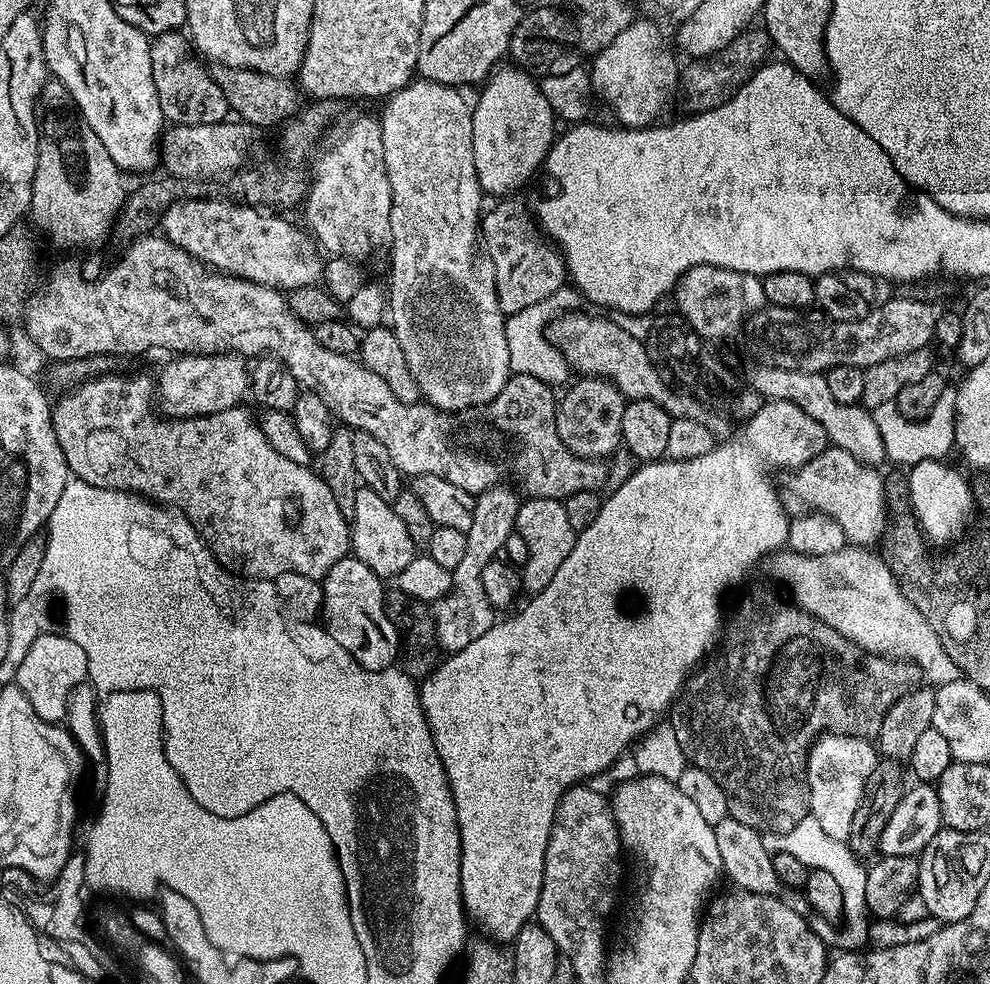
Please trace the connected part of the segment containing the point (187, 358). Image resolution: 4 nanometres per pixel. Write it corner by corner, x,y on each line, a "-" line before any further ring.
230,352
180,354
158,376
158,408
165,417
209,416
230,410
250,392
250,368
245,357

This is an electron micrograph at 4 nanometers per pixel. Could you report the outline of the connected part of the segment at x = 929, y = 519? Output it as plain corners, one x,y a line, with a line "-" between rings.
927,460
907,469
908,503
910,511
920,526
920,531
929,541
944,544
947,540
959,541
969,527
968,519
974,516
974,492
956,468
944,460

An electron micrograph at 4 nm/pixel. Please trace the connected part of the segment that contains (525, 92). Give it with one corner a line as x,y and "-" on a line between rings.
500,66
483,81
479,89
480,97
472,108
474,122
474,170
480,179
481,189
495,198
504,198
515,188
520,188
536,171
541,171
547,161
548,151
552,149
554,115
550,103
543,97
539,83
523,68

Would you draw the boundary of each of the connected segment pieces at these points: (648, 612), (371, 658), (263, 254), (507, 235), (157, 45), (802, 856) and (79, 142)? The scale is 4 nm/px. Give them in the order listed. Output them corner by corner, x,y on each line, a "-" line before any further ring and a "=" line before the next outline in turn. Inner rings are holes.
713,454
703,456
702,458
690,458
689,460
670,460
661,458
651,462
644,462
639,465
621,485
611,489
612,496
605,495
603,497
600,509
598,510
598,518
594,518
594,522
590,522
590,526
586,526
586,530
578,533
574,542
574,550
570,550
570,554
566,558
566,562
562,562
562,566
558,566
558,574
554,574
554,578
550,578
550,586
546,586
541,592
535,593
531,597
532,601
521,610
520,616
512,616
509,620
501,619
490,630
486,630
486,634
482,634
482,638
477,638
475,642
470,642
470,646
466,646
466,650
458,650
451,653
448,660
441,659
439,663
431,669
432,672
425,678
424,684
419,685
420,689
420,705
424,711
424,716
428,720
428,725
432,731
434,738
434,746
438,750
438,754
442,758
442,766
446,770
446,778
450,786
450,794
454,798
454,810
456,811
456,821
460,827
460,897
464,900
464,911
473,921
477,920
482,927
485,928
487,935
496,942
511,942
515,940
518,930
522,930
524,924
529,923
535,917
536,907
538,906
538,898
542,890
542,878
544,877
544,863
546,862
546,846
550,838
550,830
554,822
554,814
558,810
558,802
563,798
565,792
569,788
575,788
581,782
588,782
593,778
599,777
601,773
607,772
608,768
614,764
619,756
627,753
639,741
640,737
646,735
651,728
655,728
661,723
660,716
669,711
673,705
673,701
679,695
687,678
693,672
699,669
704,663
706,657
713,651
714,645
717,643
716,635
720,632
720,599
731,590
735,584
740,584
748,576
748,571
759,562
760,559
771,557
772,553
783,549
788,542
788,525
790,517
784,511
784,507
780,505
780,497
777,489
772,488
772,484
760,472
740,472
740,468
728,456
719,456
=
355,554
342,557
330,570
322,577
322,587
324,589
324,607
322,609
322,627
328,631
330,638
338,642
351,654
358,663
371,672
381,672
393,667
401,655
400,634
398,625
390,622
390,618
384,609
384,593
386,591
385,581
366,562
362,562
=
215,198
182,199
169,206
162,217
162,235
174,246
186,250
201,264
224,273
225,276
237,276
262,286
278,288
287,294
302,286
319,285
322,280
322,260
316,257
317,245
313,237
303,227
283,220
283,215
272,210
252,208
250,205
=
504,198
493,212
485,211
482,216
482,232
488,235
488,252
490,263
494,269
494,279
496,282
496,294
500,303
500,310
505,317
512,316
518,310
526,310
526,306
534,306
543,300
552,300
555,292
563,284
566,284
566,269
564,267
564,257
541,233
537,225
524,213
524,208
520,204
515,204
512,198
=
183,31
163,32
151,41
150,70
154,90
158,92
158,106
162,110
165,121
169,125
185,124
186,126
206,126
207,124
222,124
229,119
230,109
226,102
226,94
218,90
211,71
206,67
205,61
194,54
194,45
=
805,822
794,826
794,830
790,830
786,834
766,832
763,833
763,838
769,852
794,854
794,858
798,858
798,862
807,864
809,869
821,868
828,871
837,880
838,887
842,890
844,915
842,923
839,925
839,927
841,926
840,933
837,936
827,937
827,947
840,952
855,952
863,949
868,944
868,925
870,923
870,913
866,906
868,868
865,865
860,865
863,863
858,859
856,853
848,847
847,843
830,838
830,834
826,834
822,830
822,826
818,826
815,822
=
56,108
52,132
40,133
40,157
34,174
30,220
48,235
56,248
92,248
112,235
125,206
125,177
110,158
98,134
79,115

